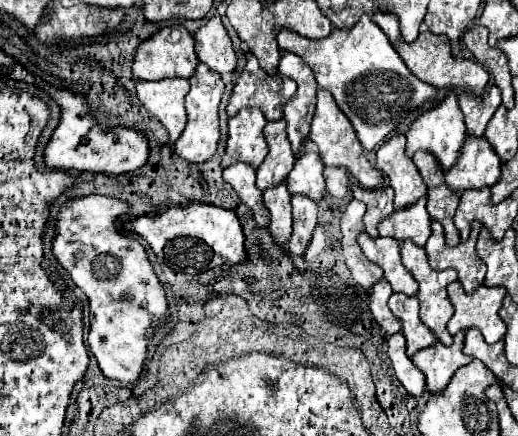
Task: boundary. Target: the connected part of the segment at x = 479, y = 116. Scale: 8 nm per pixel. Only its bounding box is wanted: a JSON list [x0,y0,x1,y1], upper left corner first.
[460,86,500,138]

